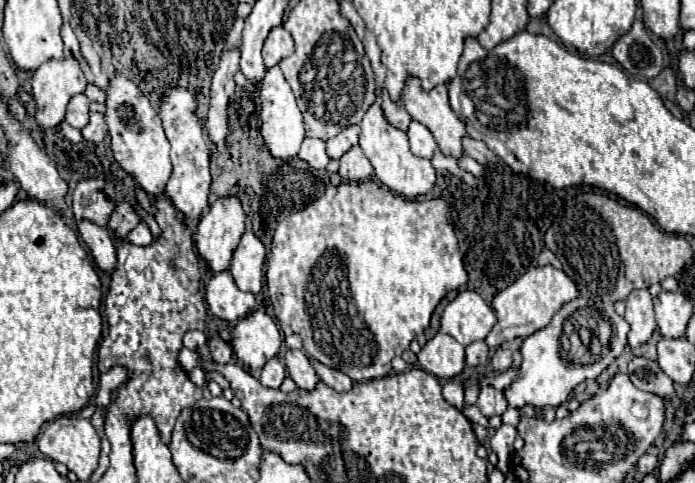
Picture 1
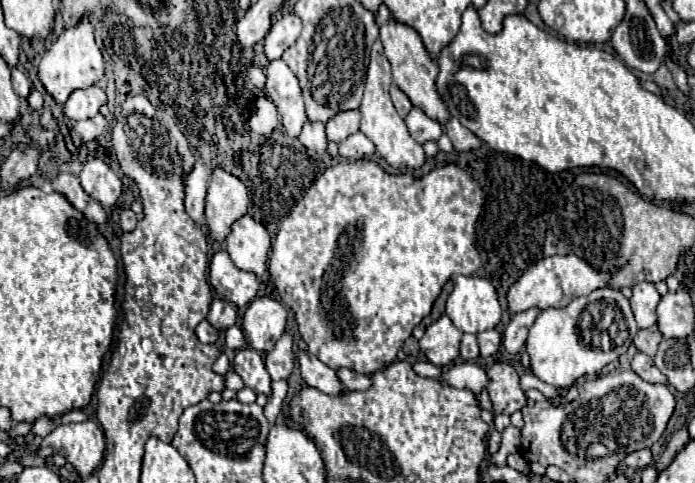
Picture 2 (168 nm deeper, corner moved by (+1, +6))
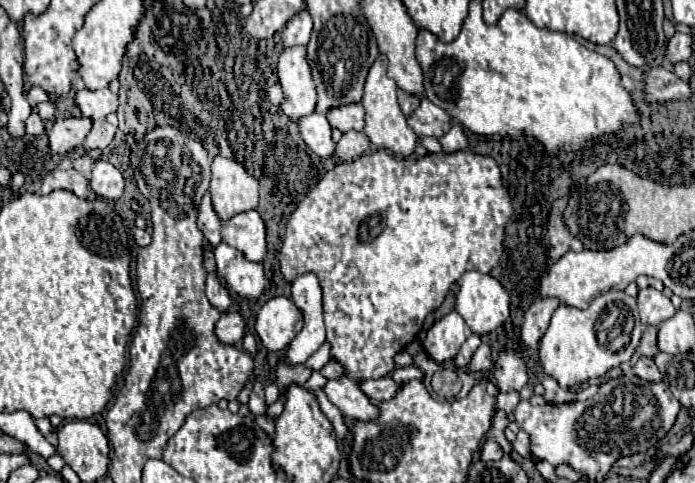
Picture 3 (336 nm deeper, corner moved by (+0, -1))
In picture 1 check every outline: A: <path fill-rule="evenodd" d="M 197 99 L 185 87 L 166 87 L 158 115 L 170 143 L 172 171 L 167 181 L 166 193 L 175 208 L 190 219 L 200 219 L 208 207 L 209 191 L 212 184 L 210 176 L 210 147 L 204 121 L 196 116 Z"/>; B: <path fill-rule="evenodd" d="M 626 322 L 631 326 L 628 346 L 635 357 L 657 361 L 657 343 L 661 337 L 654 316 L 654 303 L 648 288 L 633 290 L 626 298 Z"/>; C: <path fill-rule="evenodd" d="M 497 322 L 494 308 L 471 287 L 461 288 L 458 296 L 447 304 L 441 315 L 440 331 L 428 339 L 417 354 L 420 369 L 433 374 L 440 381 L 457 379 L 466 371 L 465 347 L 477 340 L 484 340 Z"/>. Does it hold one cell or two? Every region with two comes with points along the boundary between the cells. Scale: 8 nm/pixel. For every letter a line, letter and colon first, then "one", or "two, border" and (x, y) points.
A: one
B: two, border (656, 329), (647, 341), (632, 349)
C: two, border (440, 331), (448, 333), (465, 346)

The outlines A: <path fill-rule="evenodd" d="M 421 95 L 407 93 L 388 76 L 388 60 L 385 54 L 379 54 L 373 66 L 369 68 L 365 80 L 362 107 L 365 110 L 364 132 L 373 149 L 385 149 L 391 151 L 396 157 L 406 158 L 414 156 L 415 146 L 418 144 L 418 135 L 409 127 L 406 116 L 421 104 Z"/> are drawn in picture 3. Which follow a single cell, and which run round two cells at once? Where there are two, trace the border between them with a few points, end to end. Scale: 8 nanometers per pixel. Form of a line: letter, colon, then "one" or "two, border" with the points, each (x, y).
A: two, border (398, 88), (396, 91), (397, 102), (402, 112), (406, 115)

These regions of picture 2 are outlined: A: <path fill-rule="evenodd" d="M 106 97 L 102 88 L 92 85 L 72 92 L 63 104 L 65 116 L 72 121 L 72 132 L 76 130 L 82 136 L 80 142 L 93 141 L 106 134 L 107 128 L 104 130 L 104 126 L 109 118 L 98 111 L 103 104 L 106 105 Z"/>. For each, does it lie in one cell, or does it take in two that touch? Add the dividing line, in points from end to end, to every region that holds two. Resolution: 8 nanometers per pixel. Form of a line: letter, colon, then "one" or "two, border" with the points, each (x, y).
A: two, border (99, 113), (86, 119), (72, 122)

